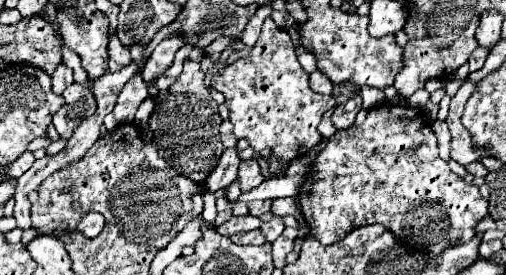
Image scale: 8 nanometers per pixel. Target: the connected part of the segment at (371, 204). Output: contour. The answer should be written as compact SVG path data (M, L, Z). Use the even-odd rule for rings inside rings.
M385 103L385 105L379 105L379 107L371 109L371 111L367 113L367 119L363 121L363 125L337 131L337 133L329 139L327 147L319 153L319 157L317 157L317 159L313 161L313 165L309 167L307 179L305 179L305 183L303 183L303 187L301 187L301 193L299 193L301 211L303 211L303 217L305 217L307 225L309 225L309 231L311 231L309 235L311 235L313 239L317 239L323 247L337 243L337 241L343 239L343 237L349 233L349 229L353 229L353 227L362 227L371 224L379 224L383 225L383 227L387 227L401 243L405 243L407 247L411 247L411 249L415 249L415 251L427 253L429 257L439 257L445 249L455 247L455 245L459 245L459 243L465 243L465 241L473 239L473 235L475 235L475 225L487 215L489 201L485 201L485 199L479 195L479 189L477 189L473 183L465 183L465 179L459 177L459 175L455 175L455 173L449 169L449 165L439 157L439 153L437 153L437 137L435 137L431 125L425 121L425 117L423 117L421 113L423 113L421 109L413 109L413 107L409 107L409 105L387 105L387 103Z

